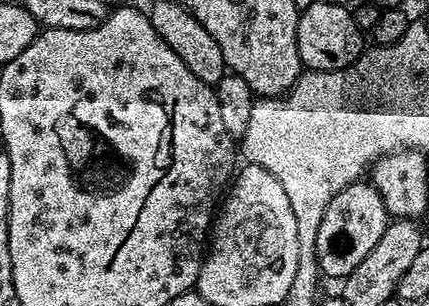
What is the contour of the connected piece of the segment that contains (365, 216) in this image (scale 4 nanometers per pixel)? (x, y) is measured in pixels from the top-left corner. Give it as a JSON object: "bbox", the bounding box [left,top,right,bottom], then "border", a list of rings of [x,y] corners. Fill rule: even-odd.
{"bbox":[316,180,388,280],"border":[[[359,180],[344,188],[328,204],[328,212],[324,212],[324,220],[320,220],[320,232],[316,232],[316,256],[318,269],[323,275],[337,280],[345,280],[350,273],[376,248],[376,240],[384,236],[384,228],[388,225],[388,215],[384,208],[384,200],[380,192],[366,180]]]}

